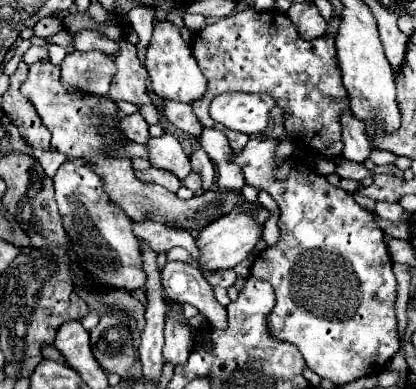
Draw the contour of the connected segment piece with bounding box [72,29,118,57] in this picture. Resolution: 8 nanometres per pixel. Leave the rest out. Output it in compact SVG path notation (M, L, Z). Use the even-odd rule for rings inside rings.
M78 31L72 35L72 45L78 51L90 51L90 49L100 49L106 55L114 55L118 53L118 45L114 41L110 41L106 35L98 33L98 31Z

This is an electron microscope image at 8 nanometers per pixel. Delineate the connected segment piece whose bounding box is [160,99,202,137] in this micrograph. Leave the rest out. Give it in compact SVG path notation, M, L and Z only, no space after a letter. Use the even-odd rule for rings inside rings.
M160 99L160 109L162 115L180 131L192 137L200 137L202 125L196 121L196 115L190 105L184 105L182 101L164 101Z

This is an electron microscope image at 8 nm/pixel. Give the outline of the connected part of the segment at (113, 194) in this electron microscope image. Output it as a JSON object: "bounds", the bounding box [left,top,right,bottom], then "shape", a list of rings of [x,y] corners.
{"bounds":[20,63,242,235],"shape":[[[34,63],[30,65],[28,77],[20,87],[20,93],[34,105],[40,119],[50,119],[50,133],[52,133],[52,151],[64,153],[66,157],[84,157],[90,165],[104,177],[108,197],[118,203],[124,213],[140,223],[142,219],[162,221],[164,225],[172,225],[178,229],[188,229],[190,233],[198,235],[208,223],[220,219],[224,213],[230,213],[242,203],[242,195],[230,191],[204,191],[202,195],[192,197],[190,201],[178,199],[178,195],[168,193],[164,187],[156,183],[144,183],[136,177],[132,167],[132,159],[128,157],[114,157],[108,153],[108,147],[116,143],[128,143],[120,129],[120,111],[116,101],[108,97],[96,97],[80,93],[80,89],[68,89],[60,81],[60,67],[52,63]]]}

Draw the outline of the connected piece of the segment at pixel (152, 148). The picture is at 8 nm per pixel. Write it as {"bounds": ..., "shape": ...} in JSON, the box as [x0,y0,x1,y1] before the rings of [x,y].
{"bounds":[146,133,192,181],"shape":[[[164,133],[162,137],[148,141],[146,147],[150,151],[148,161],[158,169],[166,169],[174,173],[180,181],[184,181],[192,171],[190,157],[184,153],[180,141],[172,133]]]}

